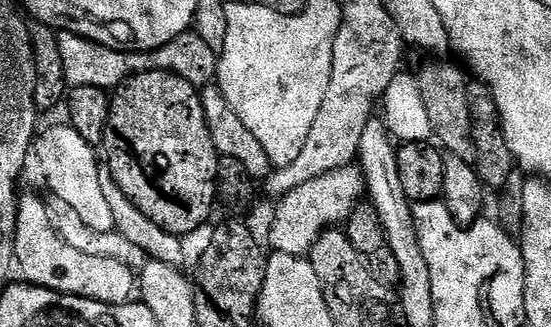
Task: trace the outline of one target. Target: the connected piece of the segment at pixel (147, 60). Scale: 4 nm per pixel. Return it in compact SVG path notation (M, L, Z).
M67 30L59 33L58 43L60 44L60 60L64 60L66 85L70 88L84 85L110 92L126 82L132 76L132 71L167 70L169 74L179 74L180 77L199 88L211 85L218 76L220 54L212 51L207 41L202 40L195 32L181 34L176 36L176 40L164 44L159 50L145 52L115 50L113 46L101 46L99 42L93 42Z

